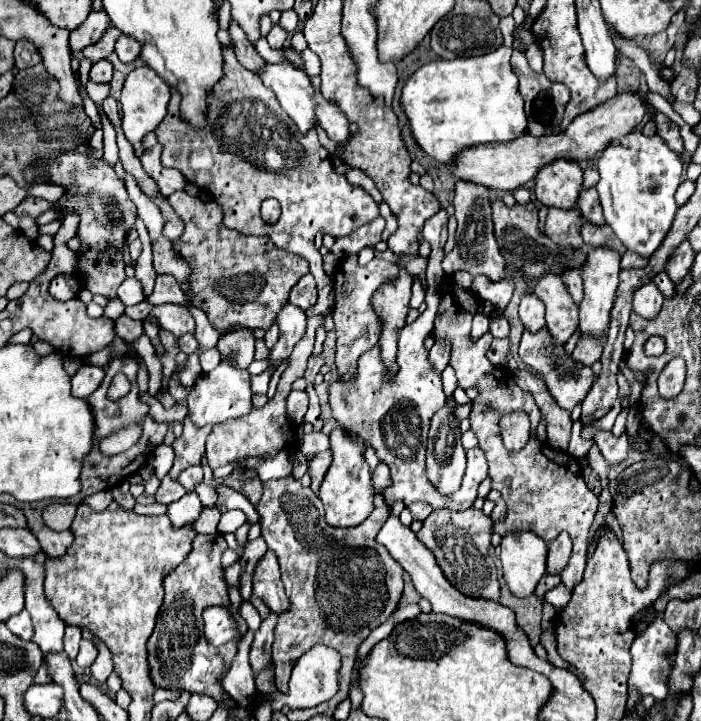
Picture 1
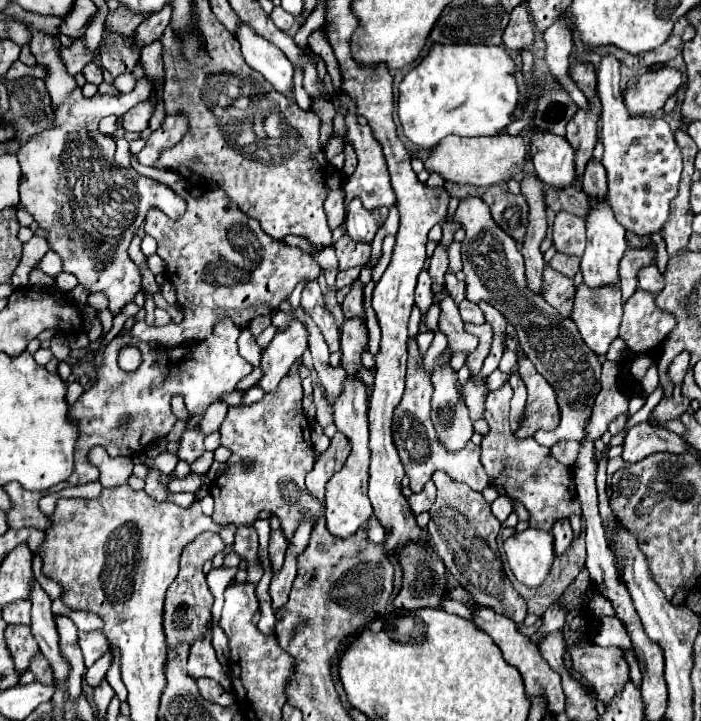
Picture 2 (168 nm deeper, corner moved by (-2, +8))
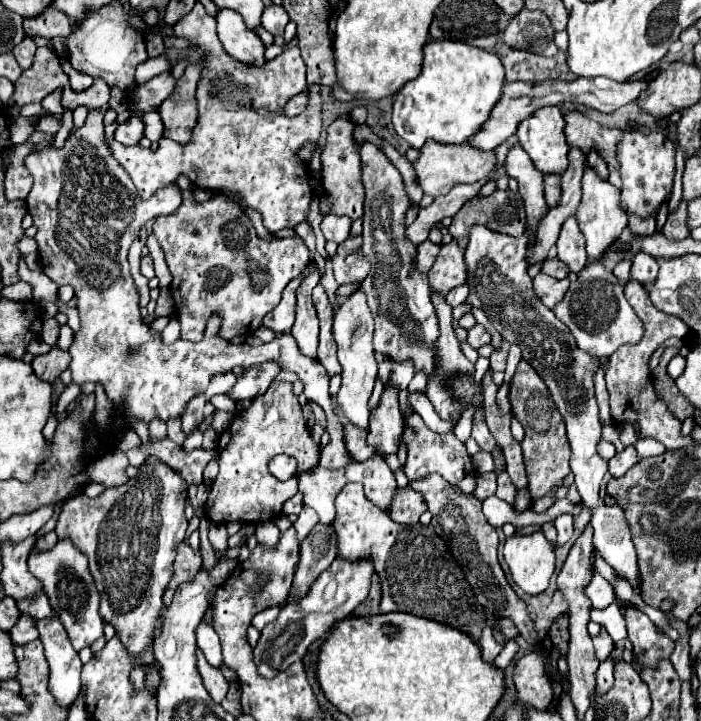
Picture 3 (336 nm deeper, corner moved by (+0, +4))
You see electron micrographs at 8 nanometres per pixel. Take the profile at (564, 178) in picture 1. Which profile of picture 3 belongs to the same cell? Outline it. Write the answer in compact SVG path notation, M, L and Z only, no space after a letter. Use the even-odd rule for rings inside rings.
M545 106L535 110L517 128L523 150L543 174L563 174L567 170L567 142L563 136L563 110Z

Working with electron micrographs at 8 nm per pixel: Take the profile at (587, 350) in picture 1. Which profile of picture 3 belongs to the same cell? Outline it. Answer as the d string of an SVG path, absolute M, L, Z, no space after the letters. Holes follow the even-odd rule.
M603 264L585 266L553 312L561 322L567 324L577 346L597 358L611 356L621 344L635 344L643 336L641 320L623 296L623 284Z

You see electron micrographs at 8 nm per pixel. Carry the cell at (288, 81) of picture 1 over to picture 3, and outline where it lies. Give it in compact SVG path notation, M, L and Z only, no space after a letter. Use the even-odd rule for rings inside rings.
M219 10L217 20L217 36L227 54L233 58L253 64L265 66L265 44L261 38L243 24L243 18L231 10Z

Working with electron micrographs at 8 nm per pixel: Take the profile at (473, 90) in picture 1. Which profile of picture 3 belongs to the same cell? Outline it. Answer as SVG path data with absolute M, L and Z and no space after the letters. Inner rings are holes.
M433 40L425 46L421 74L407 82L393 100L393 128L411 144L421 148L427 140L441 144L465 144L487 122L499 102L505 84L503 64L497 54L469 44Z

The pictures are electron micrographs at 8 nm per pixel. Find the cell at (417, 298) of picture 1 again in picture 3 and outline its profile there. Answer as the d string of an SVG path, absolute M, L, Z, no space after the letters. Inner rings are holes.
M403 360L399 364L379 364L379 378L381 382L391 380L397 388L405 390L411 378L415 376L415 366L413 360Z

